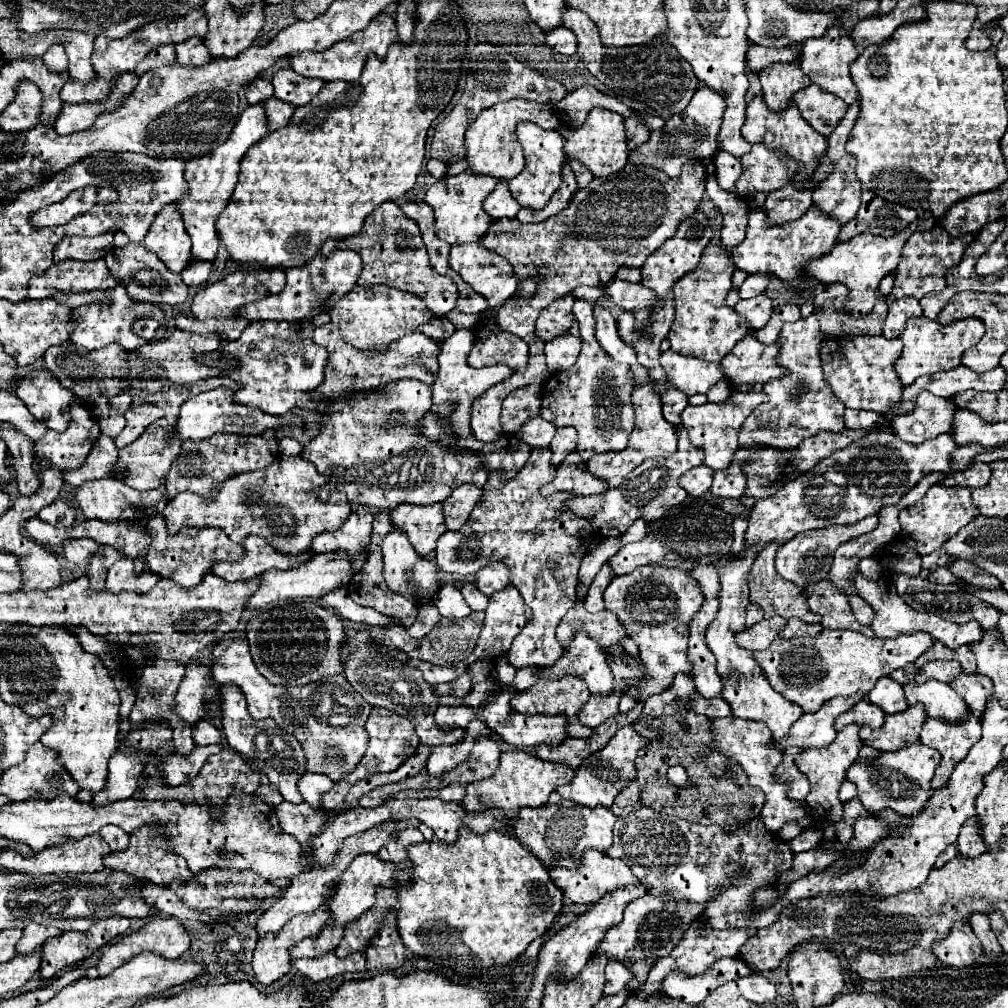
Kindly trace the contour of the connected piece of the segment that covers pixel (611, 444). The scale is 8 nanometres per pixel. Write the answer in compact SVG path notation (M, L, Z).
M576 301L572 311L576 315L582 339L582 351L576 363L560 373L554 373L544 383L540 417L554 427L574 427L578 431L578 453L584 461L590 461L598 453L622 451L628 445L628 437L634 427L634 407L630 401L634 379L630 379L630 367L626 363L614 363L606 355L594 337L594 303Z

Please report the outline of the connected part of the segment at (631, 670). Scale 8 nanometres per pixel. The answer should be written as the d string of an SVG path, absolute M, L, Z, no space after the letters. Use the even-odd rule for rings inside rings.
M626 653L626 657L612 655L608 659L608 665L614 675L614 693L611 695L624 695L626 689L634 687L644 675L644 665L642 665L640 657L630 657L628 653ZM622 681L626 681L626 685Z

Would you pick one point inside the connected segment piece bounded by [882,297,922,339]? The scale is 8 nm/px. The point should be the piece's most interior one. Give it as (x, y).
(899, 312)

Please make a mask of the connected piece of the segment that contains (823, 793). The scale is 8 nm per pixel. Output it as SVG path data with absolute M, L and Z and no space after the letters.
M850 723L850 727L844 727L842 731L838 731L834 743L826 745L826 747L808 747L806 751L800 751L798 757L794 759L796 761L796 767L808 777L810 781L810 793L806 795L806 803L816 811L820 813L822 817L830 819L830 821L840 821L842 817L842 803L838 801L838 789L844 781L844 775L846 775L846 769L850 767L850 763L854 763L854 759L858 757L858 751L862 747L862 741L858 737L858 725Z

